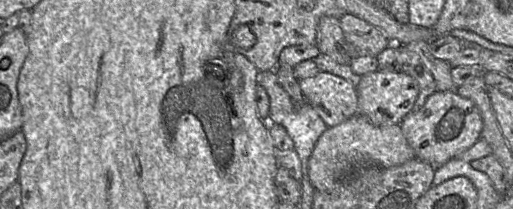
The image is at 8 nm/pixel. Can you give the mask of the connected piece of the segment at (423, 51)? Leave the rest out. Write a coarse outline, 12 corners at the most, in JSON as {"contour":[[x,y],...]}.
{"contour":[[427,42],[400,45],[419,55],[437,91],[456,91],[447,61],[434,57]]}

